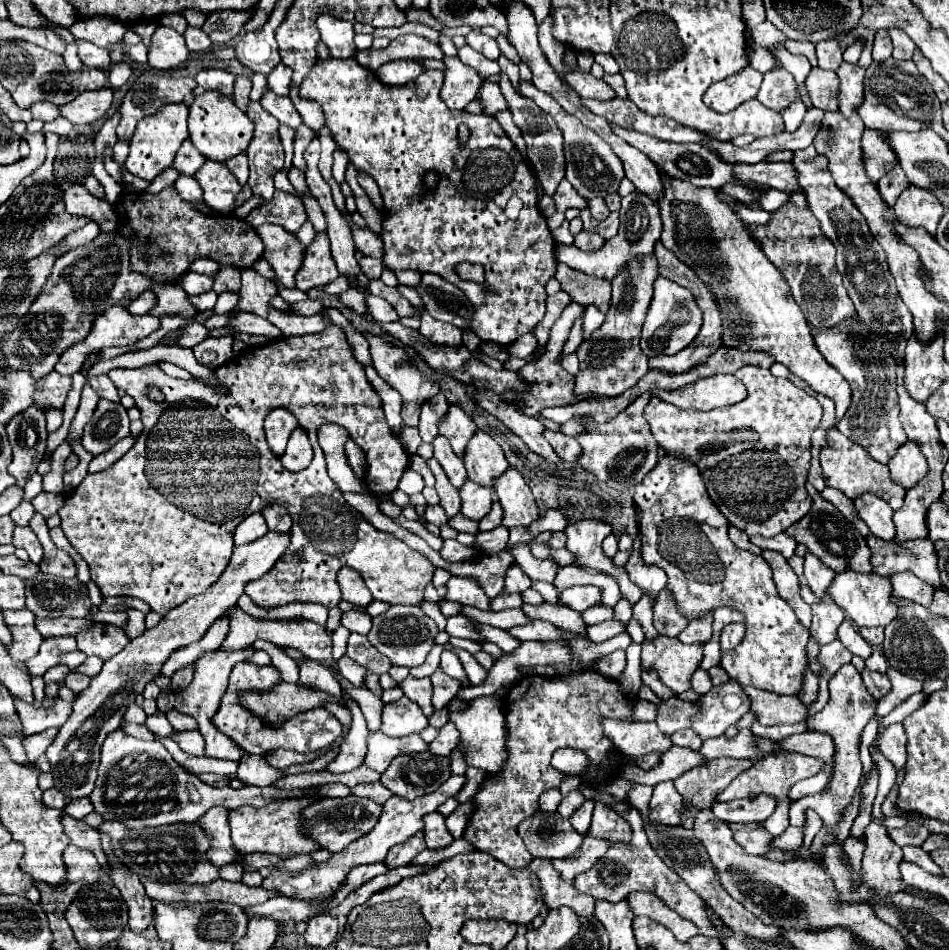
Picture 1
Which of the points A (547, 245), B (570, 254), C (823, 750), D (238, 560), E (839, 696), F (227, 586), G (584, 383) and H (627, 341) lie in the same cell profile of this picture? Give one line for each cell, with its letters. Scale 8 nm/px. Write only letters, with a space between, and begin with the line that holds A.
A
B
C
D F
E
G H

